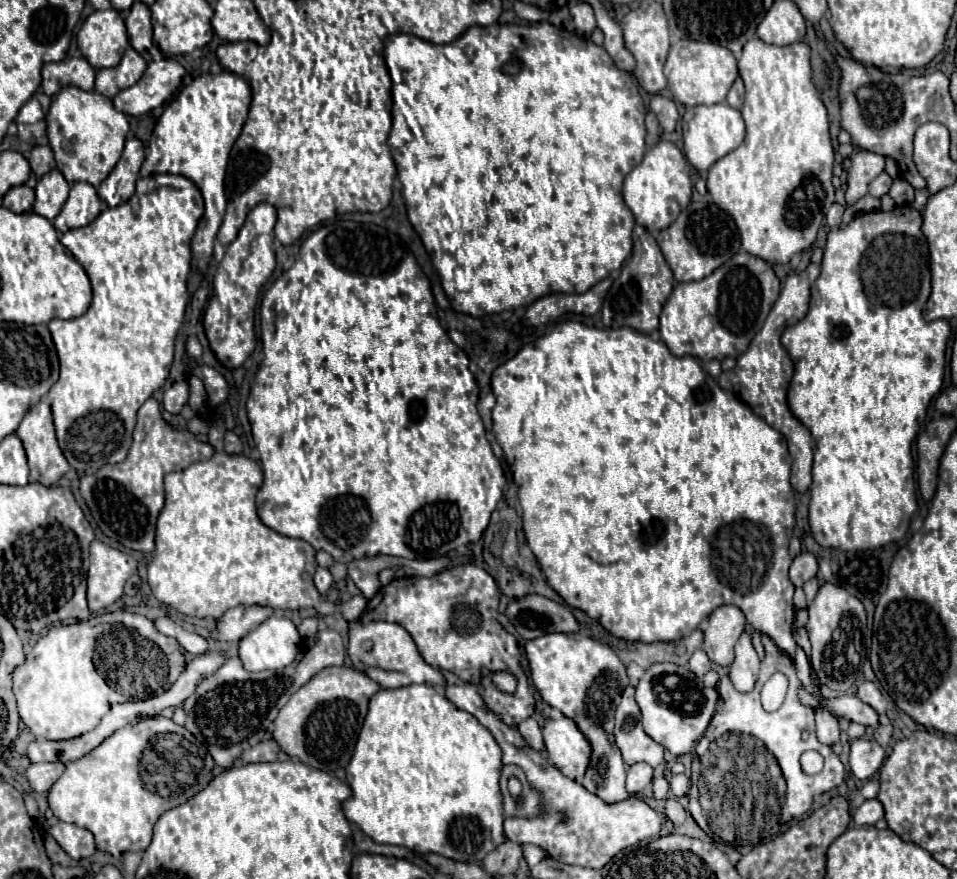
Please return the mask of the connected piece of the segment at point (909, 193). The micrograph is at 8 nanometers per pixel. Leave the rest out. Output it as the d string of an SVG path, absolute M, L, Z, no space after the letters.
M895 178L888 194L895 200L897 206L903 206L903 204L911 204L913 202L913 192L915 190L913 190L913 186L909 186L909 182L905 182L903 178Z

